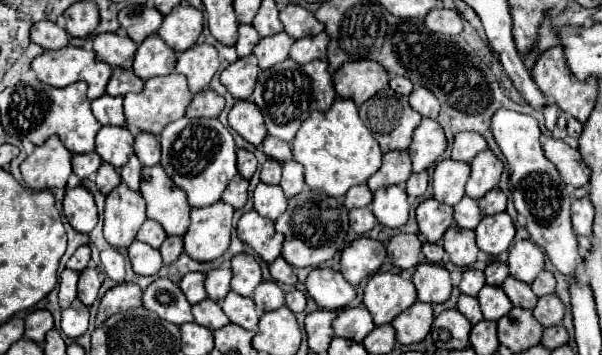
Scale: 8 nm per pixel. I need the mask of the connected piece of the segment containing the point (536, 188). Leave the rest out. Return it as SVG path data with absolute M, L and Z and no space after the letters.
M501 109L493 115L491 129L497 145L501 147L509 163L509 189L513 195L513 203L515 209L527 219L525 227L533 243L547 253L551 263L565 275L565 279L575 279L579 265L585 265L585 259L579 253L577 235L571 227L571 195L557 167L543 155L537 119L531 115Z

